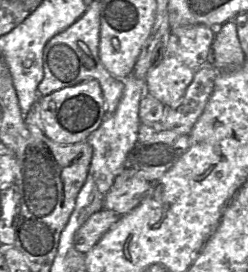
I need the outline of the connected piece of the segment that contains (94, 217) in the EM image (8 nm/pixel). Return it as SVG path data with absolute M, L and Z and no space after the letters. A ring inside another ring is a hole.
M107 209L92 214L74 235L75 249L85 255L119 219L120 215Z

